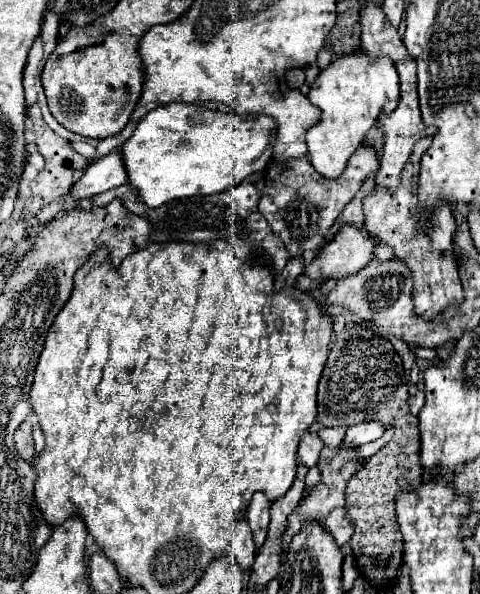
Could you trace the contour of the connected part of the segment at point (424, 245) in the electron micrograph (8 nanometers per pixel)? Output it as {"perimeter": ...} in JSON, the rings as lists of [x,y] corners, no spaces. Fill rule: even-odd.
{"perimeter":[[[417,144],[409,164],[405,164],[401,172],[401,182],[397,192],[387,192],[385,188],[375,188],[369,196],[363,200],[365,210],[365,228],[371,234],[371,238],[379,244],[385,244],[393,248],[393,258],[401,260],[411,272],[413,272],[413,302],[415,312],[425,318],[433,320],[443,312],[447,306],[459,306],[463,300],[463,288],[457,274],[457,260],[453,258],[453,234],[457,230],[457,224],[453,220],[453,212],[445,206],[441,208],[435,218],[431,220],[431,228],[421,230],[417,218],[417,182],[419,182],[419,162],[423,152],[429,148],[429,144]]]}

